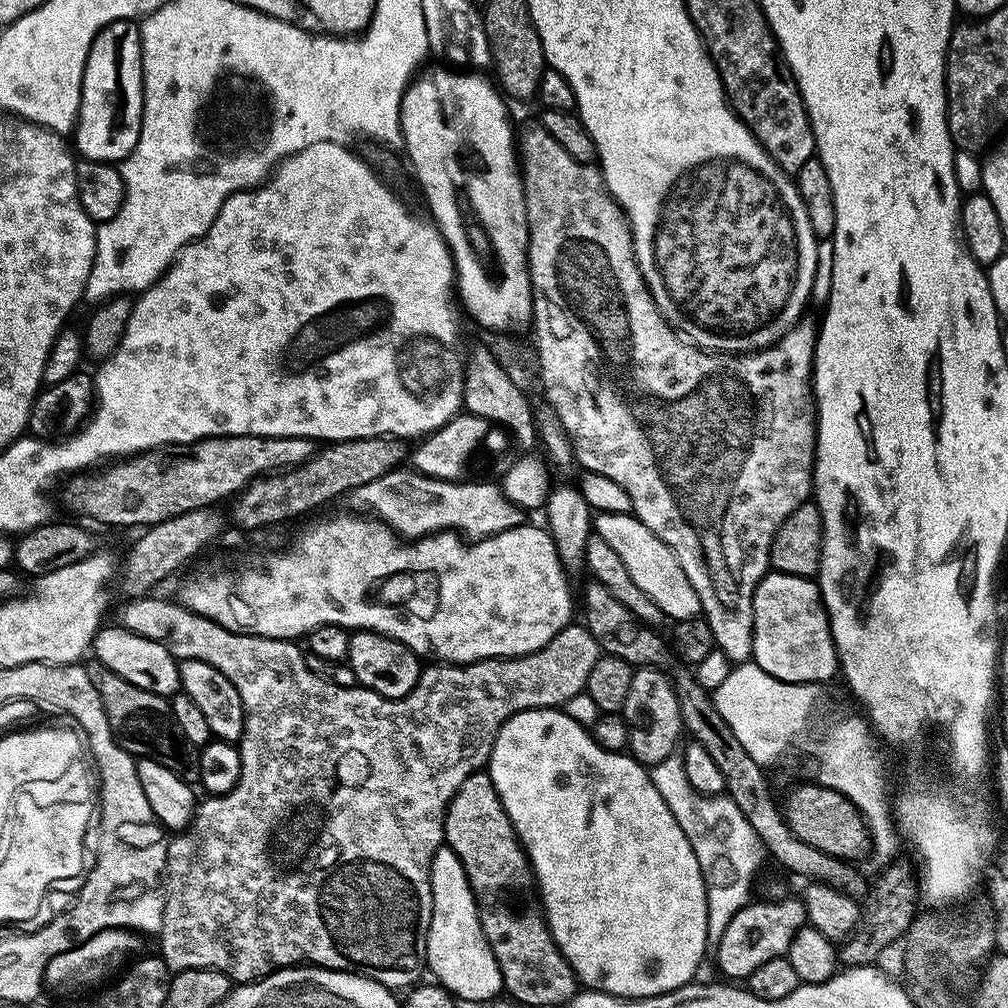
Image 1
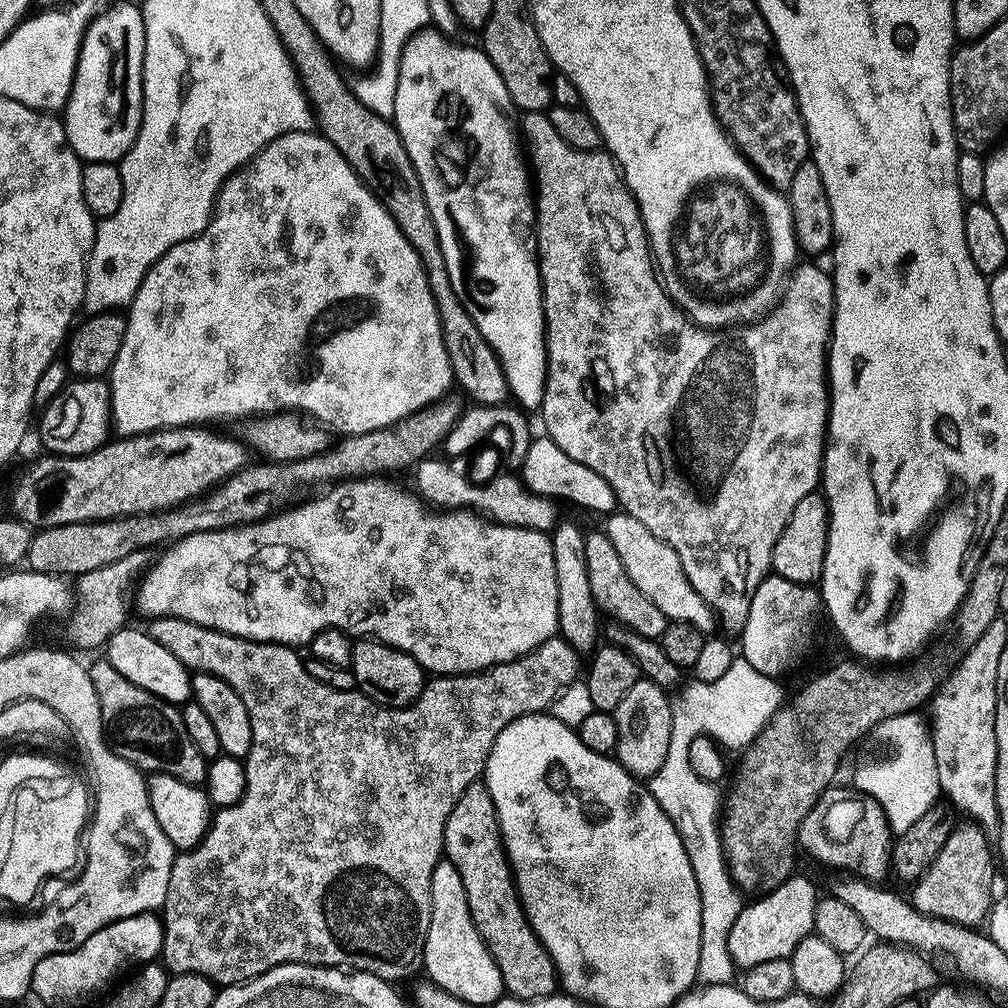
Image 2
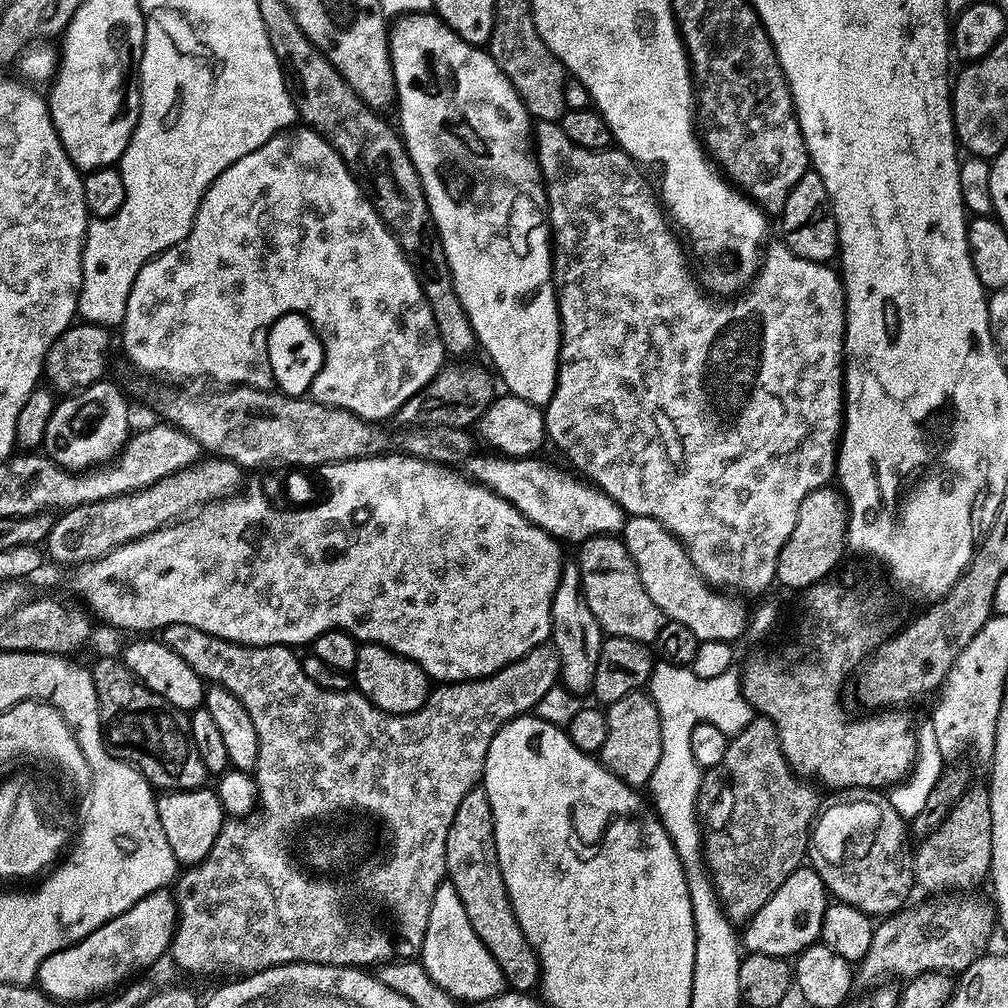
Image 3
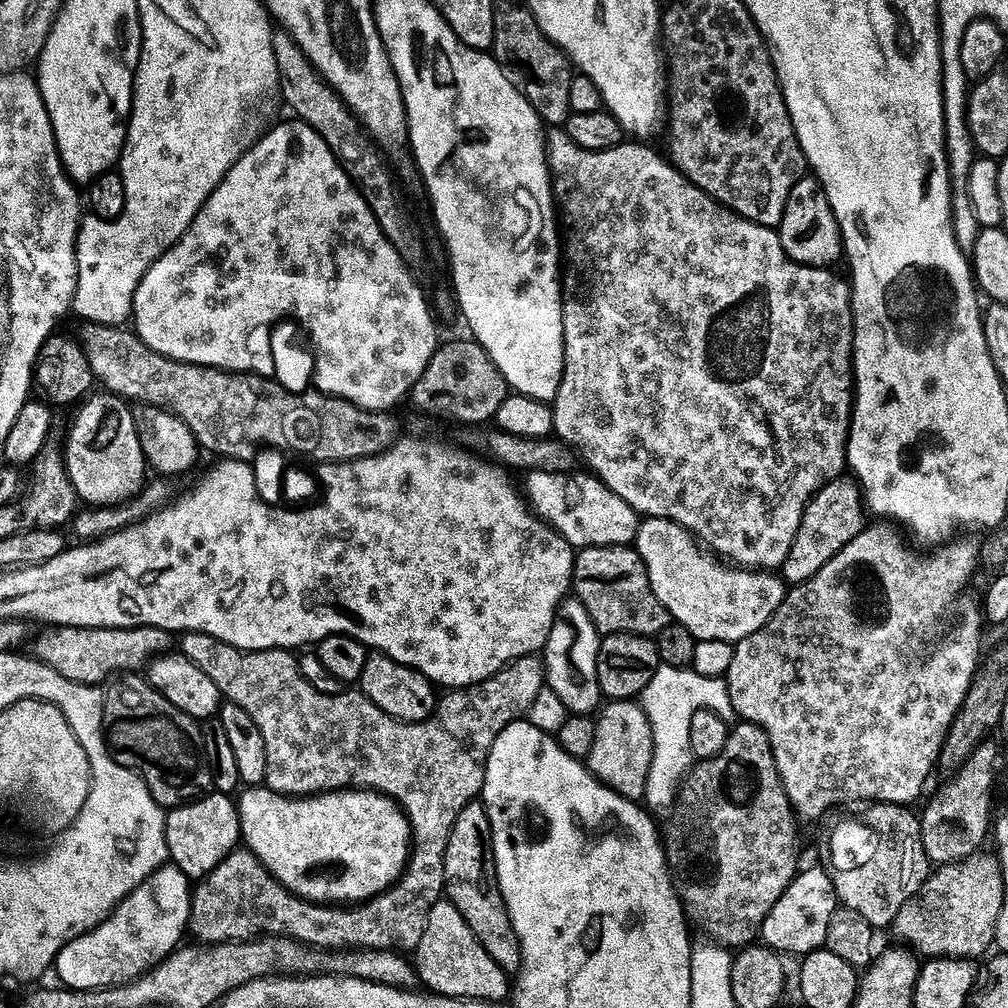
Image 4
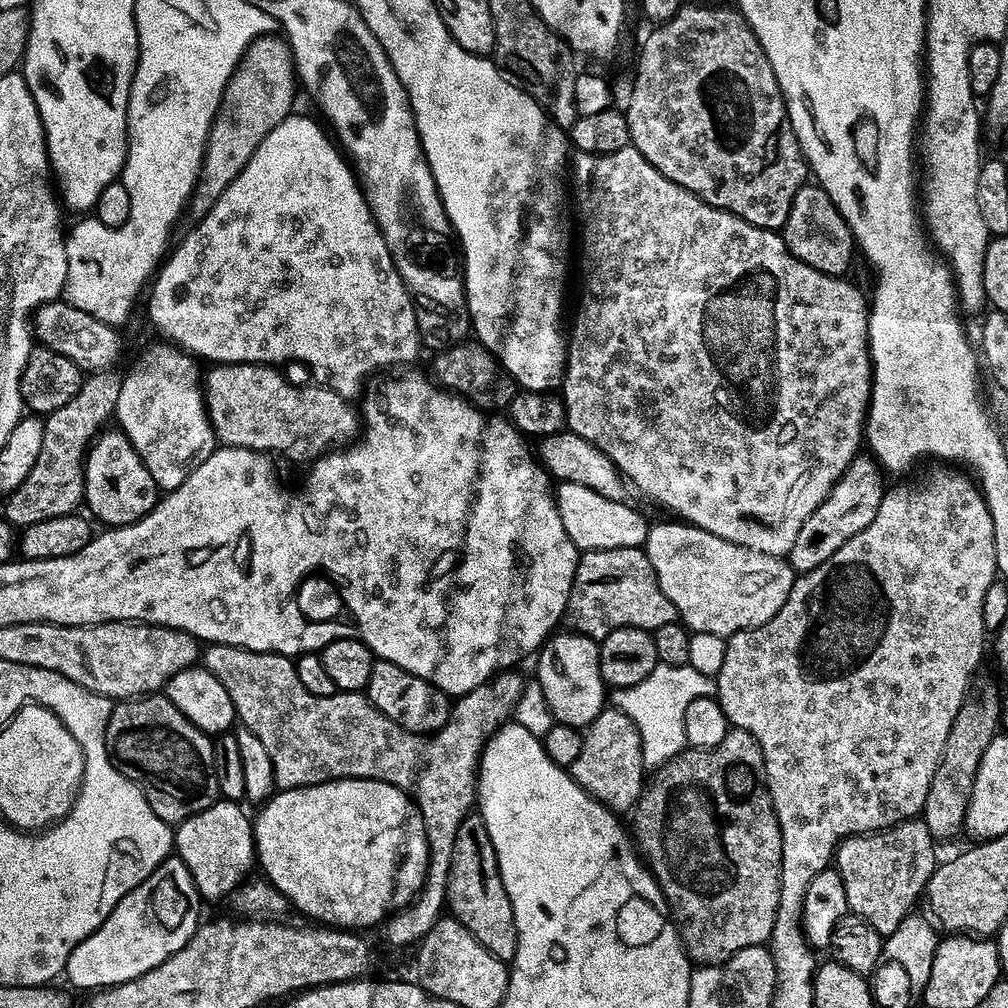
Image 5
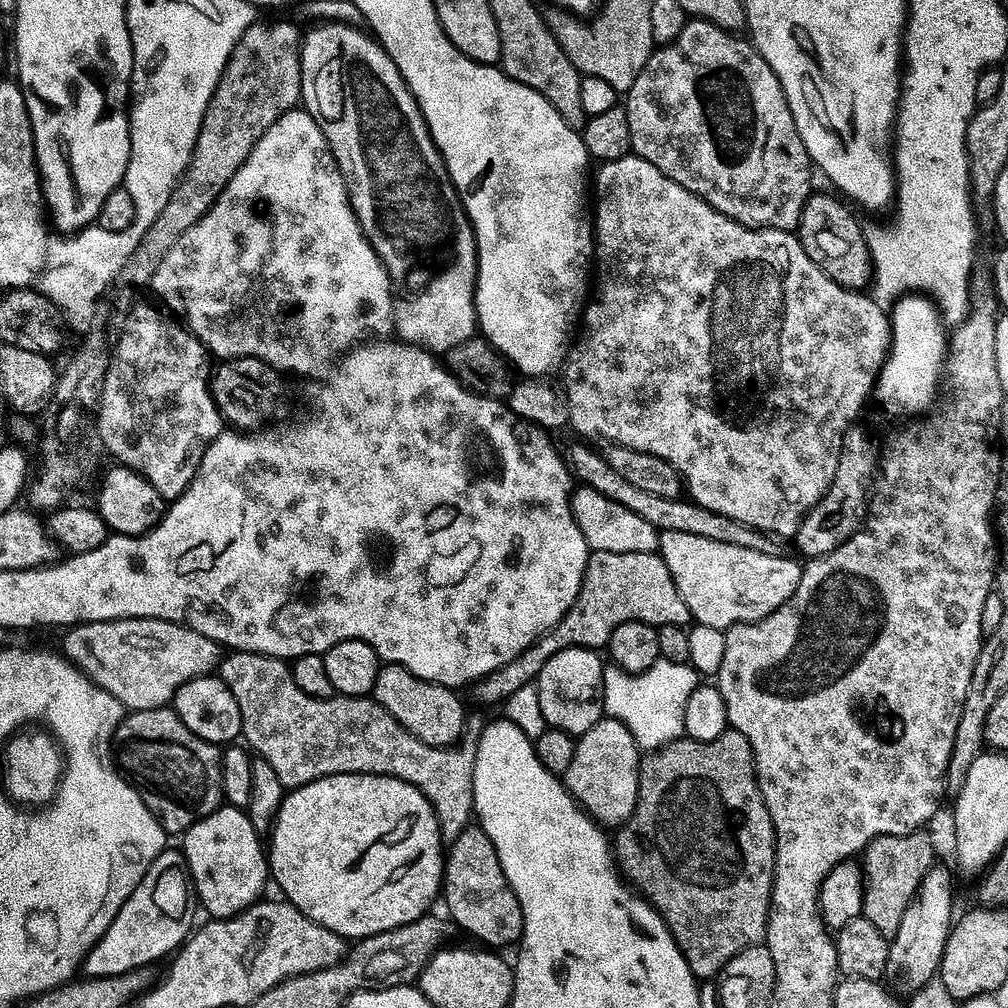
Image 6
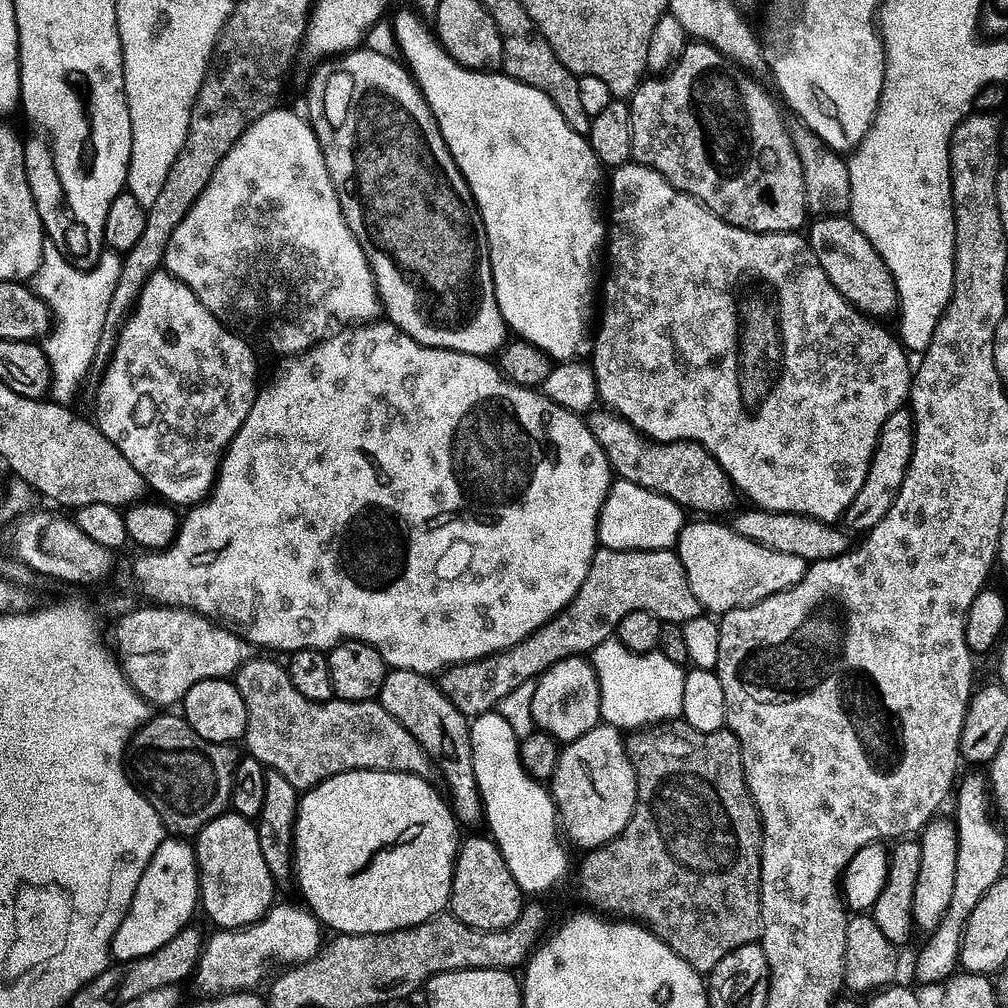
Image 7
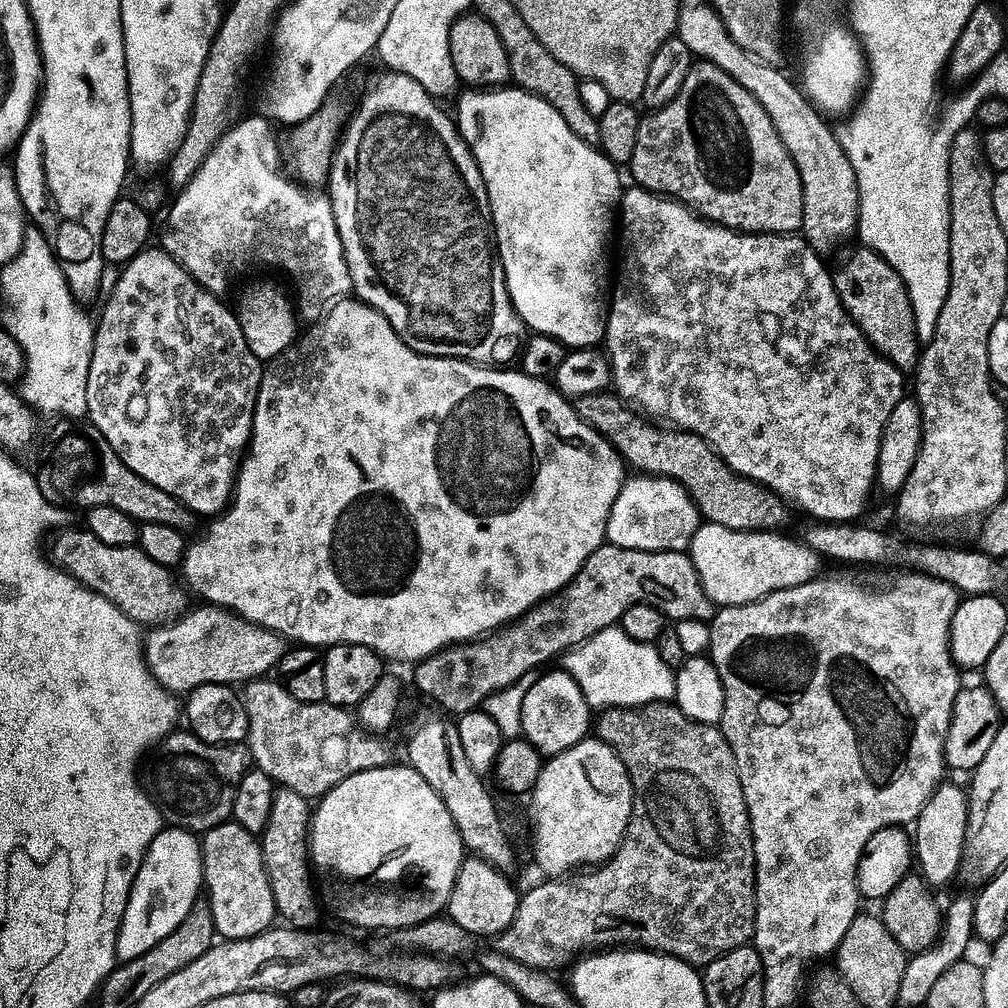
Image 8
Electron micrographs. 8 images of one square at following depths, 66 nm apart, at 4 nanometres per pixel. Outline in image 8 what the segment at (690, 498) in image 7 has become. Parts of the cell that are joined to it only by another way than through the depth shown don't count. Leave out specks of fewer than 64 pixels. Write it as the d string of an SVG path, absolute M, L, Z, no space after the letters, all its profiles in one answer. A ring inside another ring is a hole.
M611 391L579 397L574 407L585 424L616 447L629 469L637 468L635 471L645 476L673 480L685 488L699 508L701 517L709 524L739 532L776 532L784 530L788 519L794 515L793 509L781 496L776 496L763 484L739 476L701 436L657 426Z

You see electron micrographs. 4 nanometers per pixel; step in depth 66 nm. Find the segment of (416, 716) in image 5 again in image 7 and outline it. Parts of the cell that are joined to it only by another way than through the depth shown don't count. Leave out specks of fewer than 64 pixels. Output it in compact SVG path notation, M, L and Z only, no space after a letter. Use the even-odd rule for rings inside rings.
M401 668L389 671L386 682L380 691L378 702L390 713L391 716L395 718L395 720L399 722L400 725L402 725L406 730L410 730L410 734L419 742L421 747L424 748L424 753L428 755L429 760L432 761L433 765L435 765L435 767L438 769L438 772L441 772L441 774L444 775L444 784L446 787L448 787L449 793L447 792L447 795L450 797L450 807L452 811L456 813L457 821L459 821L461 825L476 824L478 822L480 824L481 821L485 819L485 812L483 799L479 792L478 778L475 777L474 754L471 753L471 723L469 717L464 716L462 714L462 710L458 710L458 706L454 706L454 702L450 702L450 698L446 698L446 694L441 690L439 683L437 683L435 679L423 676L417 672L411 672L410 670L402 670Z

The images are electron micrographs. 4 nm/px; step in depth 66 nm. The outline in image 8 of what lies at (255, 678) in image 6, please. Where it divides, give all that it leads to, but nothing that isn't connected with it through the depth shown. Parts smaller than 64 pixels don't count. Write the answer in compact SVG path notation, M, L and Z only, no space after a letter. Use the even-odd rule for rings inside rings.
M272 678L252 681L243 689L242 699L248 715L246 747L252 754L253 765L267 774L276 786L294 790L294 794L302 794L309 802L319 801L354 774L387 768L393 763L392 748L384 741L386 739L358 726L357 717L349 709L335 708L327 702L298 702L298 698L294 698L294 694L290 694L283 683L275 684Z

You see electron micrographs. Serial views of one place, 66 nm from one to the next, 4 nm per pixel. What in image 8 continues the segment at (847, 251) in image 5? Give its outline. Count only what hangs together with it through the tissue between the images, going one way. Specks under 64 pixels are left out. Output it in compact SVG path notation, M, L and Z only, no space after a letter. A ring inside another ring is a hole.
M860 246L860 249L841 266L835 269L834 279L836 282L836 293L840 295L840 301L844 304L845 310L852 315L852 320L867 336L868 341L881 356L891 360L892 365L905 374L915 373L917 363L920 359L922 345L916 336L916 319L912 303L908 297L908 288L902 282L902 278L896 273L887 262L867 246Z

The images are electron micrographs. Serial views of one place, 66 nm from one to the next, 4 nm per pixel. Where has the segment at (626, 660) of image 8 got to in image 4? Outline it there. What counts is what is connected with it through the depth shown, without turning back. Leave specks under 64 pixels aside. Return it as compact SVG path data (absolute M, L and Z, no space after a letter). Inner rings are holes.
M661 665L658 673L651 679L643 695L640 705L651 722L651 733L654 734L654 758L651 760L650 772L647 775L646 790L644 791L644 804L653 815L662 820L673 811L678 800L679 787L683 779L691 772L695 756L693 746L690 745L691 719L696 712L713 712L726 721L735 719L733 702L730 701L730 692L727 681L721 678L710 678L697 674L692 668L676 668Z

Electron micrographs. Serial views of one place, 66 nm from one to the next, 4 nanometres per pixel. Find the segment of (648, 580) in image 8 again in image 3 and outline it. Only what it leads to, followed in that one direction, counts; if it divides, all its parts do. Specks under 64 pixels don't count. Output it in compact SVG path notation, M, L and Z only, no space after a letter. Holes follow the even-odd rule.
M600 536L600 544L590 544L587 541L579 545L578 552L580 552L580 568L584 571L584 576L582 575L584 597L591 605L593 616L600 623L603 635L608 638L622 636L626 640L633 640L645 646L655 645L658 634L662 634L662 630L670 621L664 611L646 594L646 586L642 586L639 570L623 539L620 539L617 544L608 544L608 536Z

